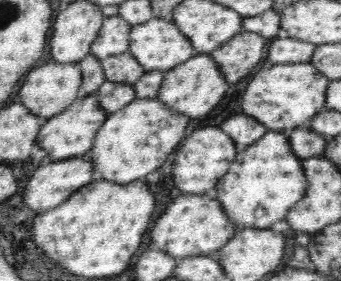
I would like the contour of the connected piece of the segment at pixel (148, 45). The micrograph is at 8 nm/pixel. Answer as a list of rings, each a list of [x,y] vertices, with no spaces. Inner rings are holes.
[[[152,17],[144,23],[131,26],[129,40],[129,52],[145,72],[154,70],[169,72],[187,59],[192,59],[196,54],[186,35],[176,27],[173,21],[166,21],[165,19]]]

